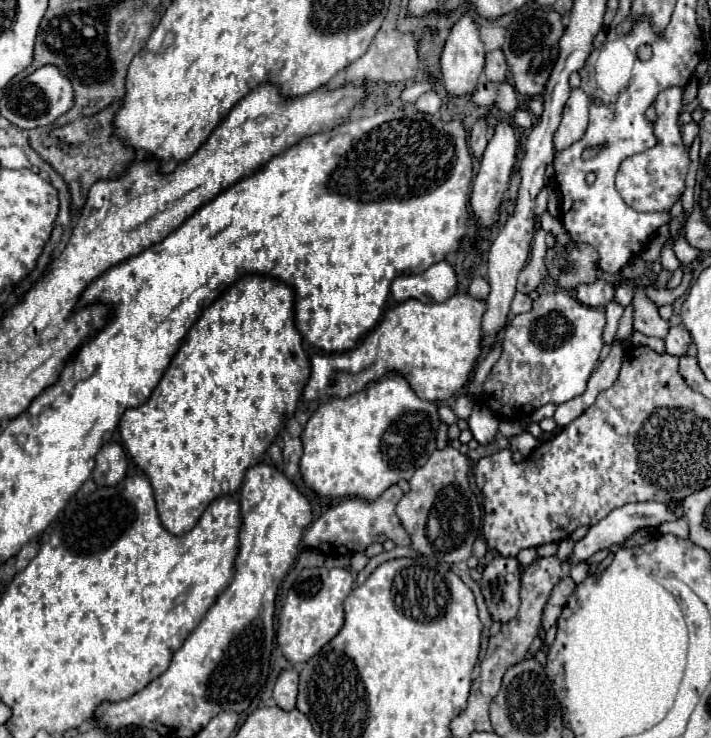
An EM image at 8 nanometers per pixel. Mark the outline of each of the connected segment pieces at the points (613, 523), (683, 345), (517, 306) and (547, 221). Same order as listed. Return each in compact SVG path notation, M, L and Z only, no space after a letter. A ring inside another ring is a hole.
M643 501L643 503L627 503L619 509L613 509L605 519L601 519L599 523L595 523L593 527L589 527L587 535L577 541L573 545L571 555L567 557L567 565L577 565L581 561L587 561L593 553L597 553L599 549L607 549L613 543L623 543L625 539L629 539L637 529L645 529L645 527L657 527L663 521L673 521L675 515L669 511L669 507L665 503L657 503L657 501Z
M677 325L677 327L671 327L669 333L667 333L667 337L665 337L665 351L667 351L669 355L681 357L681 355L687 353L689 343L691 343L689 331L687 331L685 327Z
M517 293L513 303L511 303L511 313L509 313L509 319L513 319L515 315L519 313L525 313L531 309L531 299L525 295L525 293Z
M545 211L545 213L541 215L541 227L543 227L545 231L551 231L551 229L553 229L553 235L557 235L559 239L565 239L563 233L561 233L561 231L563 231L563 229L561 229L561 223L557 223L557 221L549 215L549 211Z

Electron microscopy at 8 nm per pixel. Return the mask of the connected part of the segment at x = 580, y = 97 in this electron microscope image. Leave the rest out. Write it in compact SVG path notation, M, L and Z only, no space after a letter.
M573 89L563 109L563 119L557 127L557 135L553 135L555 151L563 151L565 147L571 147L577 139L581 139L587 131L587 121L589 121L589 99L581 89Z

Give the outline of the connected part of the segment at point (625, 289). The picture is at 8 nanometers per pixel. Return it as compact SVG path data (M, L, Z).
M621 285L621 287L617 287L617 291L615 291L615 301L617 301L621 307L627 307L627 305L633 301L633 289L631 289L631 285Z

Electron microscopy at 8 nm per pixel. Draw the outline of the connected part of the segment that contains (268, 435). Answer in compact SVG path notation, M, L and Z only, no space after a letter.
M245 275L239 281L235 281L219 299L215 299L199 317L199 321L187 331L177 355L171 359L165 375L161 377L161 381L157 383L157 387L153 389L151 397L147 403L143 403L137 409L127 409L125 415L121 417L119 423L119 431L121 431L121 439L123 445L129 453L129 457L145 471L145 475L149 477L153 491L155 491L155 503L157 503L157 513L159 519L163 523L163 527L173 533L173 535L183 535L187 531L191 531L201 513L207 509L207 505L219 497L227 497L239 491L243 477L247 473L249 467L263 463L265 459L265 451L269 449L269 445L275 441L275 437L281 433L281 429L285 429L289 417L295 415L297 403L303 395L303 389L307 381L309 381L309 357L305 355L303 345L301 345L301 335L295 329L295 321L293 321L293 289L287 287L283 281L273 279L273 277L265 277L265 275Z

